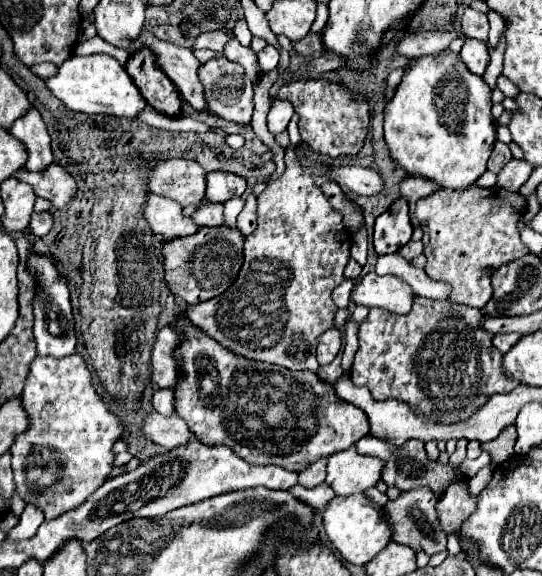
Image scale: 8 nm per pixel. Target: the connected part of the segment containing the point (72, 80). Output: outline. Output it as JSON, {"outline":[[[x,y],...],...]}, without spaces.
{"outline":[[[108,54],[70,56],[58,68],[58,74],[54,78],[48,78],[46,84],[56,98],[60,98],[70,110],[76,110],[76,112],[136,118],[146,108],[146,100],[136,88],[134,80],[128,76],[126,68],[120,66],[118,60]]]}

